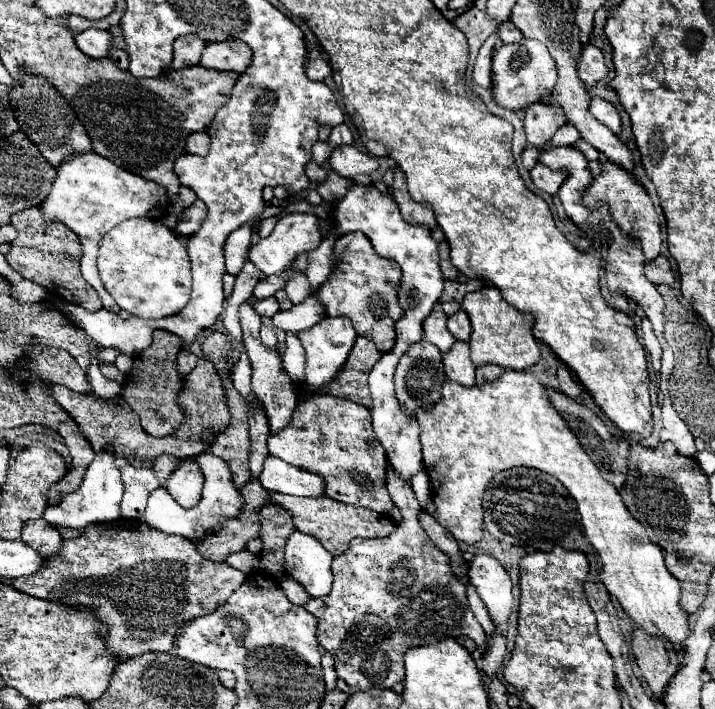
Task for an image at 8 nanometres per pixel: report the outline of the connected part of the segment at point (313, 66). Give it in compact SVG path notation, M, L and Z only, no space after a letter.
M318 50L310 52L306 74L308 74L310 80L324 80L330 74L330 64L326 62L326 58L324 58L322 52L318 52Z

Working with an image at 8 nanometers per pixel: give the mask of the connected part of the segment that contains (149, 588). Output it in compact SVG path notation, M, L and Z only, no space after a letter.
M38 518L24 524L22 542L36 548L42 558L54 558L46 560L42 564L42 570L38 570L36 574L14 579L14 588L36 598L72 606L84 604L98 610L96 614L104 622L102 636L108 640L108 648L118 656L140 656L146 652L172 650L176 634L184 624L188 624L196 616L214 612L214 608L222 604L222 600L226 600L246 580L244 572L230 568L226 562L212 562L204 558L192 540L178 534L166 534L138 520L130 522L120 518L108 524L92 524L82 536L64 542L60 532L52 524L48 524L44 518Z

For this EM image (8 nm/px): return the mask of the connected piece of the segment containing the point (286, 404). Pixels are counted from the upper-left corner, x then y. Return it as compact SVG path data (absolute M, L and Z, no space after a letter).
M248 302L240 304L238 308L238 316L240 316L240 324L242 324L242 332L244 332L244 348L246 354L250 358L252 364L252 392L258 396L258 400L262 402L264 410L266 410L266 418L268 418L268 426L270 426L270 434L280 432L282 428L286 428L292 420L292 412L296 408L296 400L298 400L298 386L288 378L284 364L278 356L276 350L266 350L258 338L260 332L260 316L252 310L252 306Z

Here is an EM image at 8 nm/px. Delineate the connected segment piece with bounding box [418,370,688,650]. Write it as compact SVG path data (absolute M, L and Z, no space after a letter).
M506 370L496 382L472 386L472 388L464 388L460 384L446 380L440 402L430 412L420 410L418 424L420 424L420 442L424 452L424 466L432 478L430 480L432 498L436 504L434 518L458 542L476 544L478 540L482 540L484 536L482 496L494 474L514 466L530 466L546 474L552 474L566 486L566 490L572 494L572 498L578 504L584 532L590 544L594 546L594 550L600 554L604 566L600 572L600 580L606 584L606 590L622 604L626 614L638 626L642 626L652 636L664 636L674 646L674 650L682 650L682 644L688 636L688 614L678 606L680 582L666 570L660 546L648 540L642 524L634 520L634 516L628 512L614 484L610 484L600 476L600 470L584 452L584 448L580 448L578 438L574 436L574 432L570 432L562 416L552 408L544 386L532 374Z

